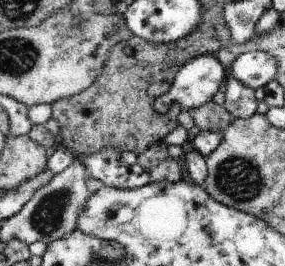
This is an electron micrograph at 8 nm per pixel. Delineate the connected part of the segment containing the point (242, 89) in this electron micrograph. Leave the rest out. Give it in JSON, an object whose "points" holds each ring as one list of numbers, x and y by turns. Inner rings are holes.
{"points":[[228,73,222,87,225,91,223,106,231,113,232,117,246,119,256,114,258,101,254,90,240,83]]}

